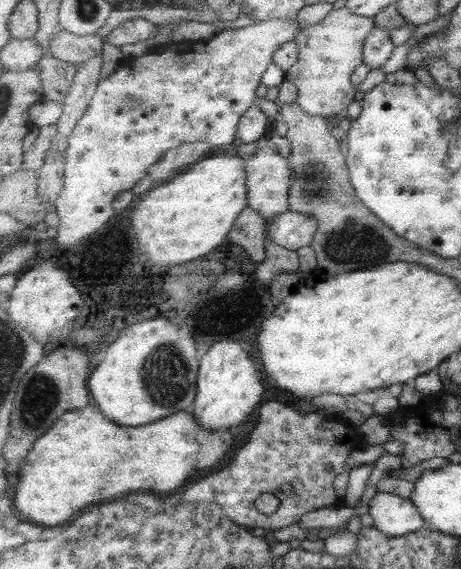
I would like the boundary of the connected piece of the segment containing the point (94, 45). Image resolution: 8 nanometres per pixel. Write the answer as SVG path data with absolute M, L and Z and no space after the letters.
M62 30L52 40L51 55L70 63L83 64L103 53L105 38L98 33L79 36L68 30Z

